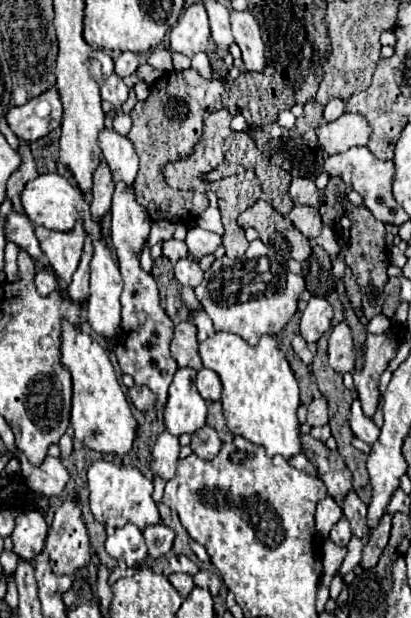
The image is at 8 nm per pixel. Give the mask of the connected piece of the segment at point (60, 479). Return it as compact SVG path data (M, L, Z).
M17 449L17 459L21 463L21 474L27 485L34 492L42 492L46 496L60 496L70 474L62 466L60 458L46 456L40 466L34 466L28 462L24 453Z

